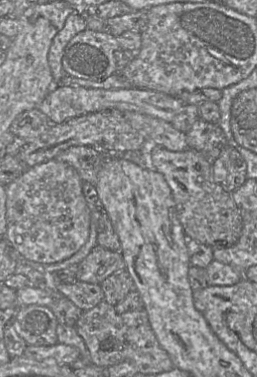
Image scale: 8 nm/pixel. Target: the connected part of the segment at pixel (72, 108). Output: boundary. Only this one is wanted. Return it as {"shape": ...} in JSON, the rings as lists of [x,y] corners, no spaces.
{"shape":[[[55,84],[40,104],[39,109],[53,124],[62,123],[70,118],[88,113],[106,110],[134,111],[171,123],[183,105],[182,101],[175,96],[148,89],[129,88],[106,90],[86,88],[80,85]]]}

